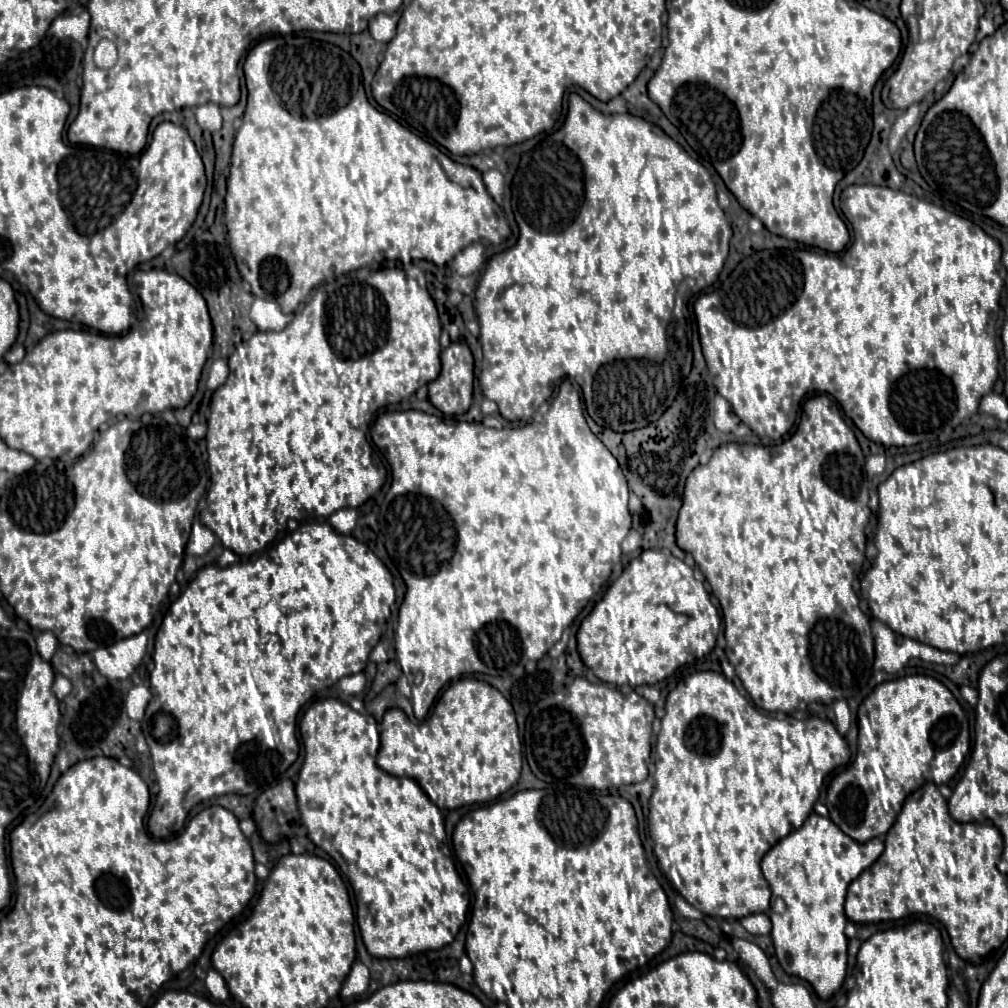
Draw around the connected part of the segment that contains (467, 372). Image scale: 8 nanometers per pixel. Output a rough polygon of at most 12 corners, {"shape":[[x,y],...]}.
{"shape":[[464,342],[442,352],[442,372],[428,386],[446,416],[472,404],[472,352]]}

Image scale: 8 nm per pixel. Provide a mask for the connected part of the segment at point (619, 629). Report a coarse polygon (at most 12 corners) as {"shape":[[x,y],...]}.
{"shape":[[634,558],[582,620],[606,684],[710,654],[718,610],[684,560]]}

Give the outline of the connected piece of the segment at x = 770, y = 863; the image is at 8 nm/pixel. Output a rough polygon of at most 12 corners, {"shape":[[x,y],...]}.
{"shape":[[812,812],[762,860],[776,958],[828,1000],[846,890],[884,842]]}

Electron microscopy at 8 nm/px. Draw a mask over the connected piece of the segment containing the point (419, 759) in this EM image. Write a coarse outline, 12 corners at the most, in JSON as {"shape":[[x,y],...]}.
{"shape":[[462,678],[430,720],[382,718],[378,766],[438,808],[520,778],[510,702]]}

